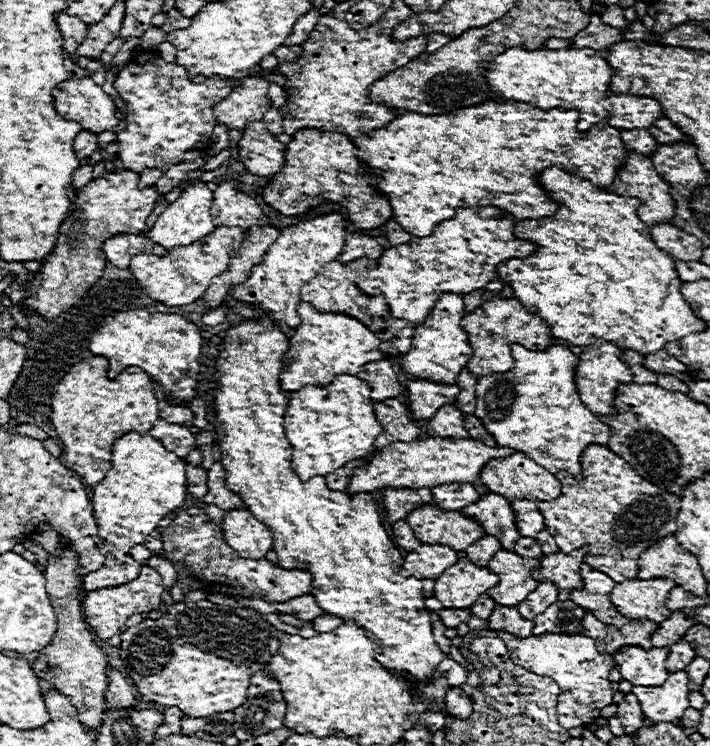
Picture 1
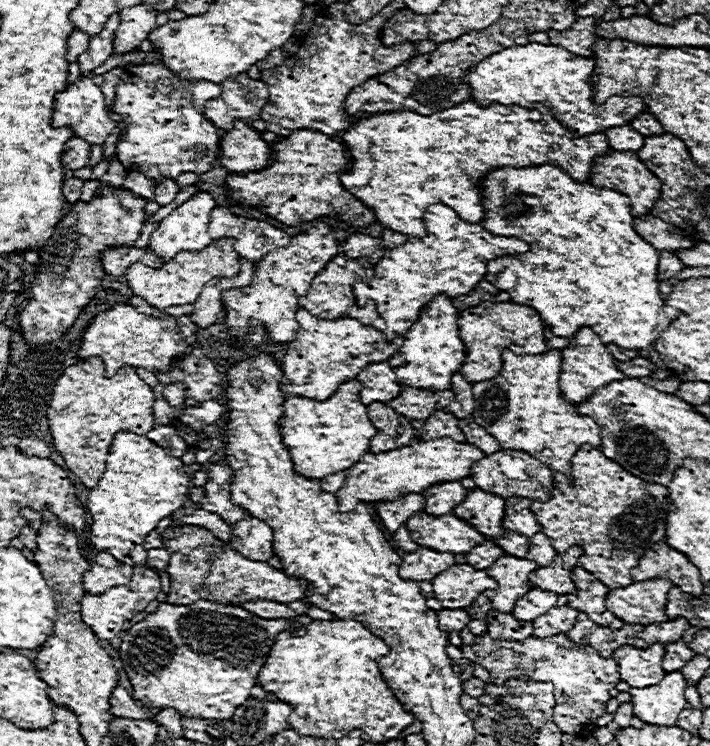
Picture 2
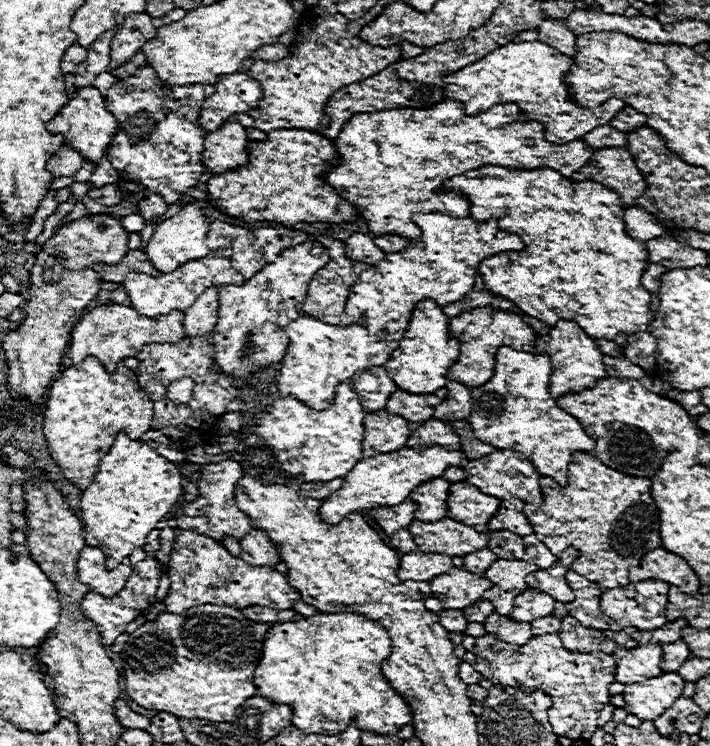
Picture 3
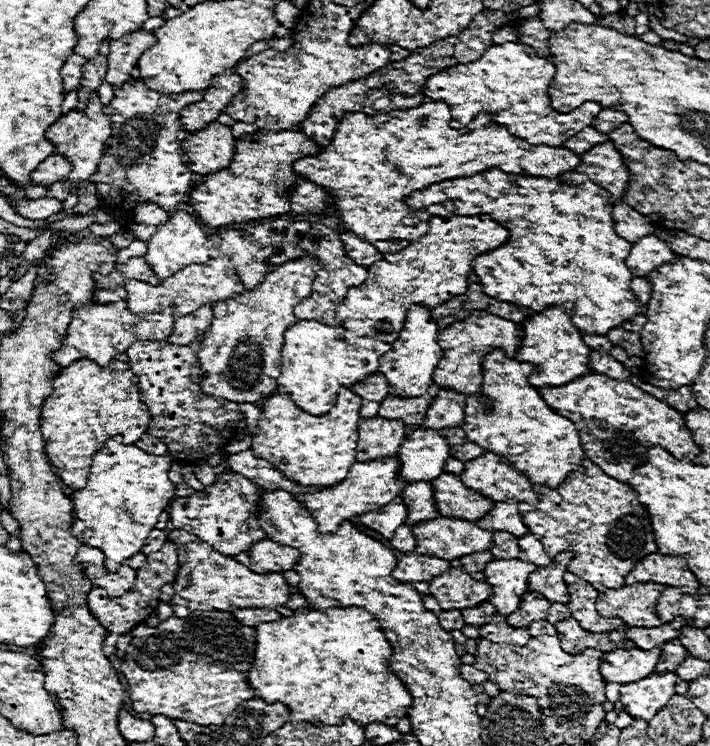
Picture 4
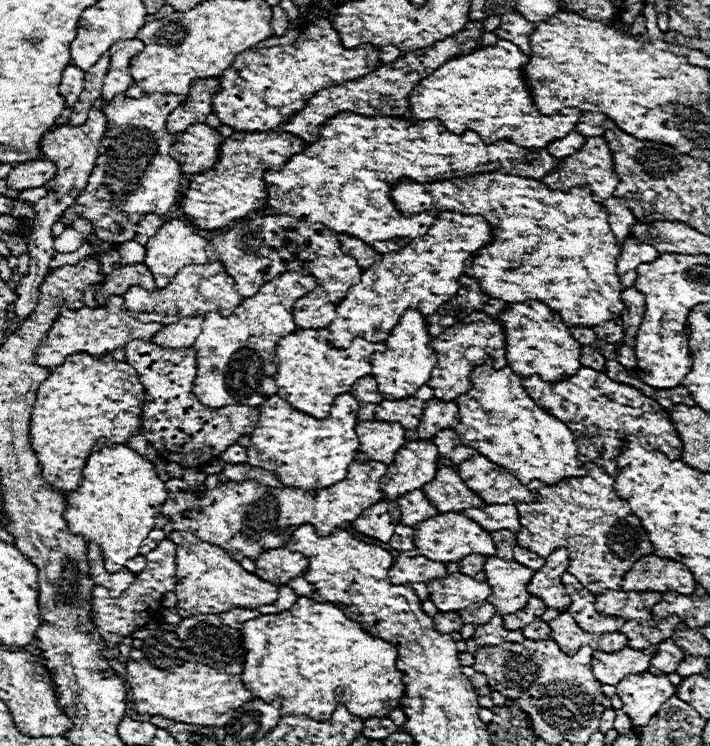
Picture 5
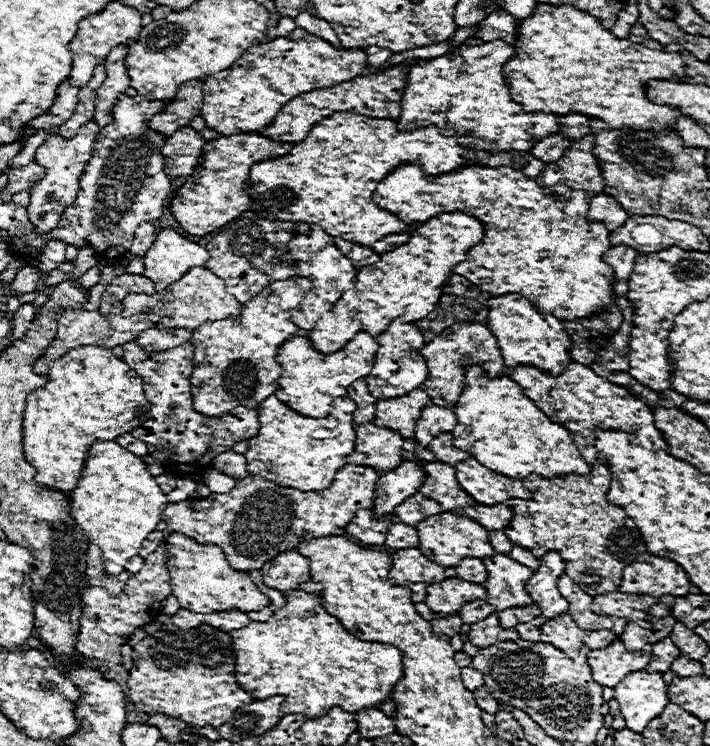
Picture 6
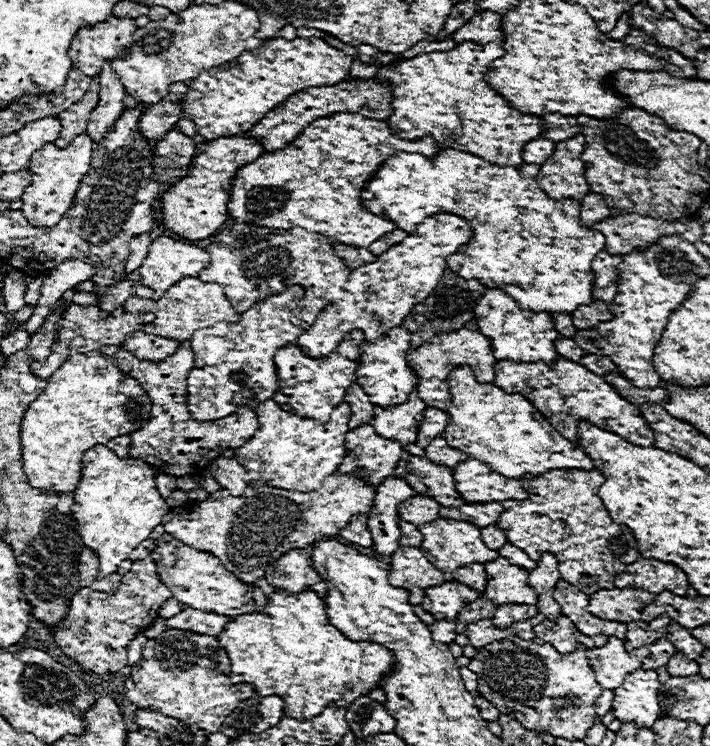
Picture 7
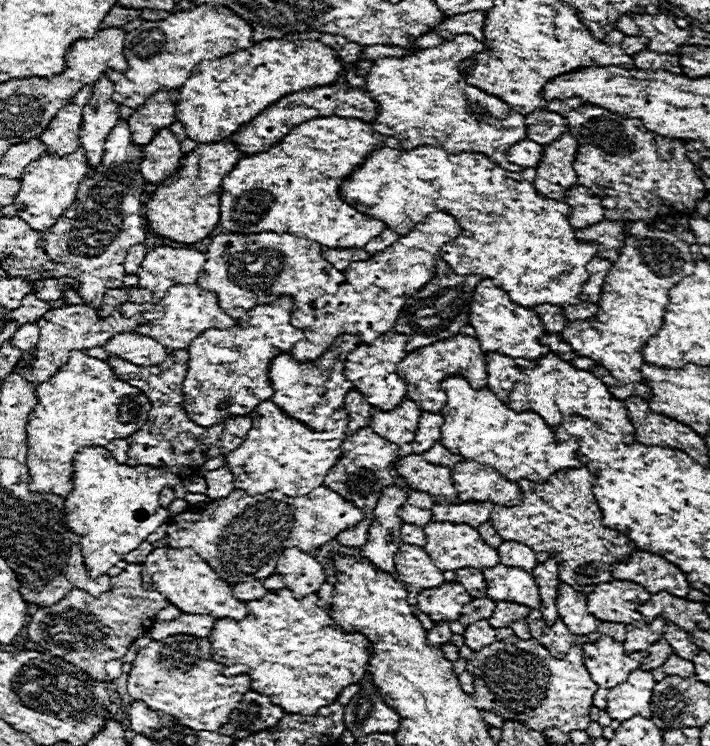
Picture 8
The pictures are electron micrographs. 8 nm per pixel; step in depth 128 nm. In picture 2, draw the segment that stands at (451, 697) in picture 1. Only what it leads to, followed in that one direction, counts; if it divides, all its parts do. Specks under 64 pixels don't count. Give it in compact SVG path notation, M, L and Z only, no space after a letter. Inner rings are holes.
M462 694L462 696L460 696L460 704L462 704L462 708L468 712L470 718L476 718L476 716L478 716L478 708L480 708L480 704L478 704L476 698L470 698L470 696Z

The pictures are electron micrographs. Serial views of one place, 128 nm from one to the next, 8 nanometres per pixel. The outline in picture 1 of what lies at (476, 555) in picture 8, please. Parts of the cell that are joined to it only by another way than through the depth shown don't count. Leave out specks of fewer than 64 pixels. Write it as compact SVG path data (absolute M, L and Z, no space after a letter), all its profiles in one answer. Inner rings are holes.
M436 504L420 506L406 516L412 532L422 544L442 544L456 552L486 536L484 528L462 512L442 510Z

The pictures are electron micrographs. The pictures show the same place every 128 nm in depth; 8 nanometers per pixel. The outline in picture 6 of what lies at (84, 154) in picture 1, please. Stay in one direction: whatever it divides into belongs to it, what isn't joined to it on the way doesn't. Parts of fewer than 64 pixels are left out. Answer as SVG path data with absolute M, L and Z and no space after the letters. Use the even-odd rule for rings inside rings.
M30 162L30 164L20 166L20 168L10 168L8 170L6 192L8 194L18 194L22 190L28 190L36 182L40 182L40 178L44 178L44 174L46 174L44 166L40 166L36 162Z

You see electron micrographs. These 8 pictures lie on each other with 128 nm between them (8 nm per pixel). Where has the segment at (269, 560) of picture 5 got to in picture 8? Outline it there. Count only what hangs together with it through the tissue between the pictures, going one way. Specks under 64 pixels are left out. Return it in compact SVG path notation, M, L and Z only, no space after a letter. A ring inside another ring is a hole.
M284 550L278 560L276 574L282 576L284 586L294 592L296 598L304 598L306 594L314 594L320 584L330 580L324 566L310 554L302 550Z

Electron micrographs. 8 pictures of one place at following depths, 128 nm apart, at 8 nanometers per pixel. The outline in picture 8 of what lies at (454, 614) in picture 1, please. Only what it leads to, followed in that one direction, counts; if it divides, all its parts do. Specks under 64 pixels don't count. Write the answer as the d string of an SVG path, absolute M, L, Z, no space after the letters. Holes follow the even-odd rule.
M436 622L434 628L428 630L428 644L432 644L432 646L448 644L450 638L452 638L452 632L450 632L448 622Z

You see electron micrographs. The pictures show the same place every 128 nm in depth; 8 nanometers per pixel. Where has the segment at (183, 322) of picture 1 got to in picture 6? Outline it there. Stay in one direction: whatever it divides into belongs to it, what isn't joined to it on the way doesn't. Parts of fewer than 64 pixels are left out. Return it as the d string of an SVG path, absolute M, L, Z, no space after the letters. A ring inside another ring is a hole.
M64 310L62 314L58 314L58 334L56 334L56 340L50 344L50 348L44 350L44 356L38 358L32 366L36 370L36 374L48 374L50 370L50 364L54 360L58 360L62 354L66 354L68 350L74 350L78 346L104 346L104 348L114 348L114 346L122 346L124 342L134 342L140 332L156 326L154 322L136 322L136 315L130 318L124 318L120 314L108 314L108 316L102 316L98 314L96 310L90 312L90 310Z

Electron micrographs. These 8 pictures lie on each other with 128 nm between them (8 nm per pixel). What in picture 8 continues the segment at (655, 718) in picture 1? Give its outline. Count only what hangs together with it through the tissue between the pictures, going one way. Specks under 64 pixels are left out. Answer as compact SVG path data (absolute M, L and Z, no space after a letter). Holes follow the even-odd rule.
M632 670L632 674L622 682L620 686L614 686L608 692L608 708L612 720L624 722L636 714L644 718L652 718L650 714L650 700L652 700L652 688L656 686L656 680L652 672L644 670Z

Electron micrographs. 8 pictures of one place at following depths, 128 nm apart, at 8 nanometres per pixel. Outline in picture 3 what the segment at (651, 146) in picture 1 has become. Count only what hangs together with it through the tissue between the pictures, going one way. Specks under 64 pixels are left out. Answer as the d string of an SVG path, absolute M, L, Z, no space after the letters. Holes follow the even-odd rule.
M598 126L592 132L588 132L586 136L582 136L588 146L592 148L600 148L600 146L626 146L626 132L620 132L612 126Z

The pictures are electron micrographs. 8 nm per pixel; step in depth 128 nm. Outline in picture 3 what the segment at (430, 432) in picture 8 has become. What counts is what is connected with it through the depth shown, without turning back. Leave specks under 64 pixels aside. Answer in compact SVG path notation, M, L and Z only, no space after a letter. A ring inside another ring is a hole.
M448 380L448 398L436 406L436 416L434 418L444 418L444 422L454 422L460 418L468 418L472 412L472 398L470 398L470 388Z

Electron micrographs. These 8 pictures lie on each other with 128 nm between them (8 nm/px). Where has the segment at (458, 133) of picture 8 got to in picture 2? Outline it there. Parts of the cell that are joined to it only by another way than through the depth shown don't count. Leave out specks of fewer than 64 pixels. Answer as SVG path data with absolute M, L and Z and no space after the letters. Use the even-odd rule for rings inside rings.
M530 42L526 46L510 46L496 52L474 66L466 82L472 86L472 98L482 106L488 102L500 102L504 106L534 106L536 102L548 106L564 126L572 128L572 134L596 134L612 126L622 126L632 122L638 114L646 112L648 106L640 96L632 98L608 98L604 104L594 104L594 88L590 78L594 74L594 60L586 56L576 56L560 46L544 46Z

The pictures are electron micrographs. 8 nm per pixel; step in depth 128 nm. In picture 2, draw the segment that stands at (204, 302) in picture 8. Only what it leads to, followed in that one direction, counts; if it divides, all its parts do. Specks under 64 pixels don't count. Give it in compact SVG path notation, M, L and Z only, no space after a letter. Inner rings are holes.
M220 238L214 240L210 246L206 246L204 250L198 252L190 252L190 250L182 250L178 252L170 262L164 262L162 268L150 268L144 266L140 262L134 262L128 270L126 270L126 280L132 288L132 292L140 298L144 298L150 306L154 308L168 308L168 306L182 306L182 304L192 304L202 288L206 286L208 280L212 278L232 278L236 276L238 270L238 254L234 252L234 238Z

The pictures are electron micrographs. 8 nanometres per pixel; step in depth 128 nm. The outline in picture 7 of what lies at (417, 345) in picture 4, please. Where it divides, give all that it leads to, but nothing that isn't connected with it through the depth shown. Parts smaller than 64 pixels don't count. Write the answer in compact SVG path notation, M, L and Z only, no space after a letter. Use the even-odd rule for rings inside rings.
M392 328L376 342L364 340L360 350L362 350L362 356L360 356L360 370L356 372L358 374L356 382L370 396L370 402L376 406L396 406L400 402L406 402L410 392L414 392L418 384L416 372L406 362L406 356L412 350L410 332L404 328Z

